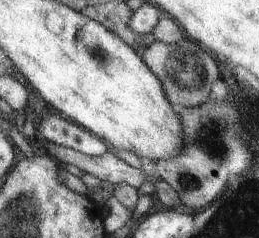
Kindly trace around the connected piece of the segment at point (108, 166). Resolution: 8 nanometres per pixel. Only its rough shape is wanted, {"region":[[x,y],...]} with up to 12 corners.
{"region":[[50,141],[60,163],[138,189],[154,178],[112,152],[94,157]]}

